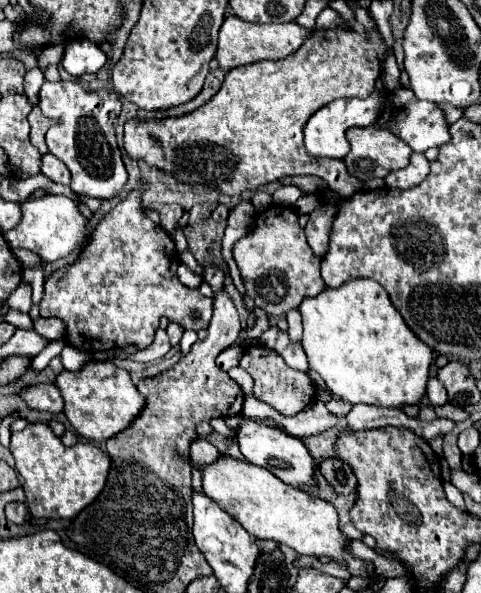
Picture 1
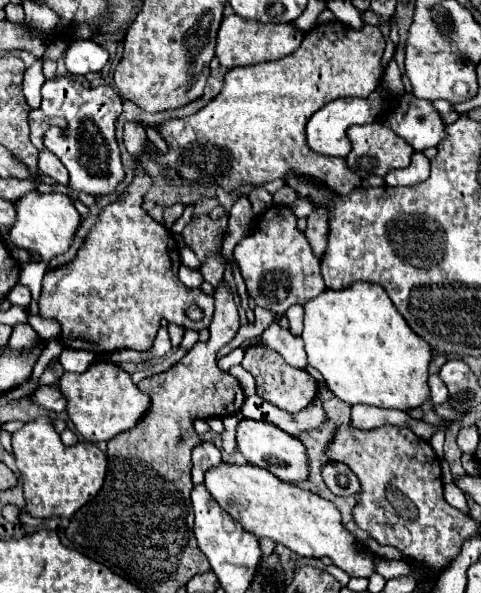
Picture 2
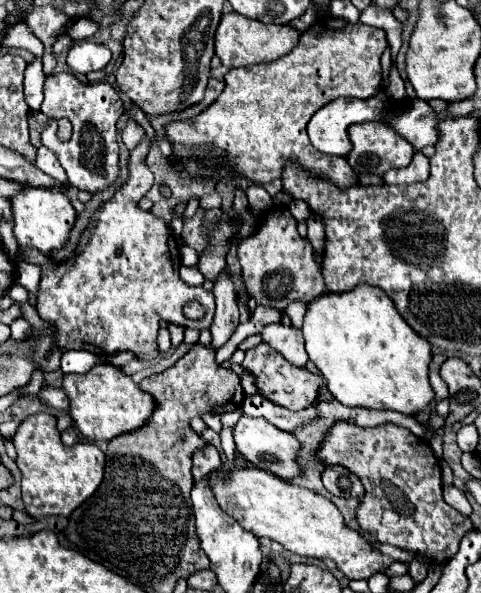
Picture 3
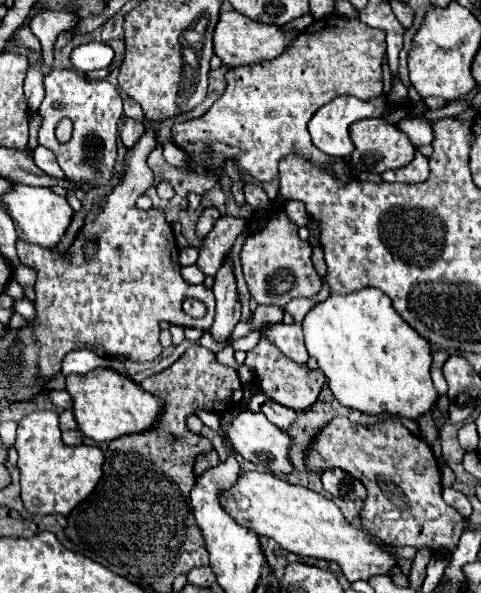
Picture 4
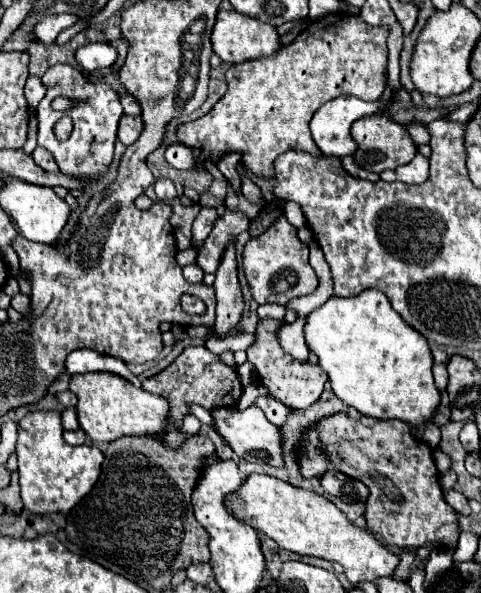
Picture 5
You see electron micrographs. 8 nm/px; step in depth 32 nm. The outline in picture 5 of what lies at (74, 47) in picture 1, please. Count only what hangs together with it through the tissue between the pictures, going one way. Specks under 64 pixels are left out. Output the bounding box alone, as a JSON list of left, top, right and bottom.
[76,42,118,72]

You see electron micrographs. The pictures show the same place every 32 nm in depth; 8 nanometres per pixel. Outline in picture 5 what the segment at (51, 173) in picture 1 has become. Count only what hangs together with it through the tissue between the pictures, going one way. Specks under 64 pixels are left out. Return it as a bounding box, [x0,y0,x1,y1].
[32,148,60,172]

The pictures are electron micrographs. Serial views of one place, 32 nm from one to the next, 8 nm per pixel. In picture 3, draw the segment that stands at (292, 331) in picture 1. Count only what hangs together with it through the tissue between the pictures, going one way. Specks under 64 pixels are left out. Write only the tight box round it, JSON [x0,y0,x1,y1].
[284,300,308,328]

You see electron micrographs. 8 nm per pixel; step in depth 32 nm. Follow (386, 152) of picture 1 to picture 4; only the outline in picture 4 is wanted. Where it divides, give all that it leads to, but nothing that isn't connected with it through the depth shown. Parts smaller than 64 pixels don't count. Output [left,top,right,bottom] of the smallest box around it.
[350,118,416,174]

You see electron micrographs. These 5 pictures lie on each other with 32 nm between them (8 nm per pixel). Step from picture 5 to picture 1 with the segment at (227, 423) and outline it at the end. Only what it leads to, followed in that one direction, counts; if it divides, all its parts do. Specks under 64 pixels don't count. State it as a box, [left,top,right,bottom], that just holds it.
[236,422,314,486]

